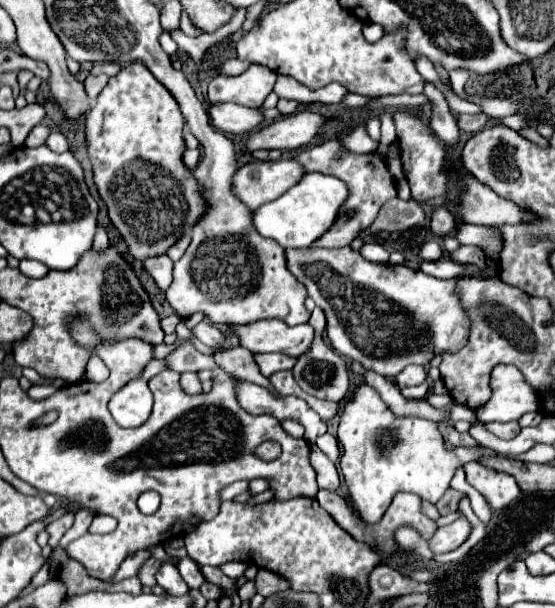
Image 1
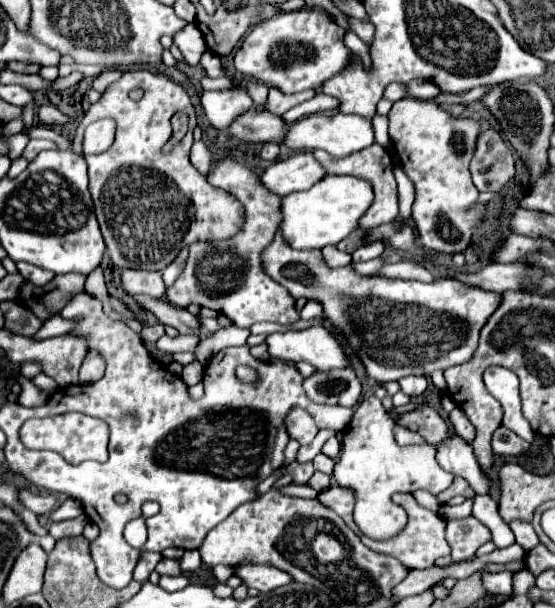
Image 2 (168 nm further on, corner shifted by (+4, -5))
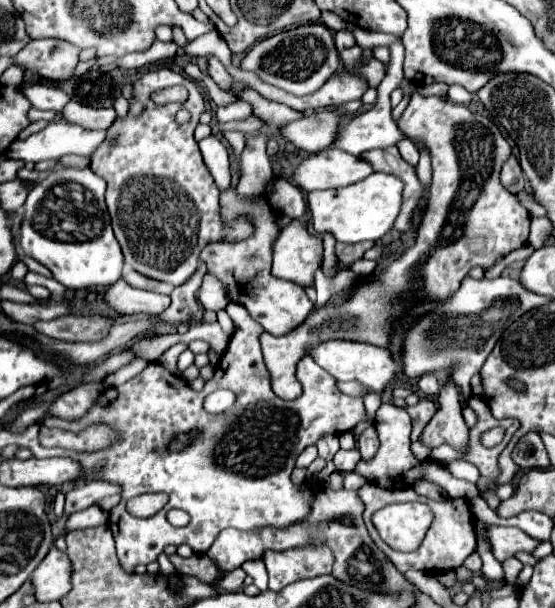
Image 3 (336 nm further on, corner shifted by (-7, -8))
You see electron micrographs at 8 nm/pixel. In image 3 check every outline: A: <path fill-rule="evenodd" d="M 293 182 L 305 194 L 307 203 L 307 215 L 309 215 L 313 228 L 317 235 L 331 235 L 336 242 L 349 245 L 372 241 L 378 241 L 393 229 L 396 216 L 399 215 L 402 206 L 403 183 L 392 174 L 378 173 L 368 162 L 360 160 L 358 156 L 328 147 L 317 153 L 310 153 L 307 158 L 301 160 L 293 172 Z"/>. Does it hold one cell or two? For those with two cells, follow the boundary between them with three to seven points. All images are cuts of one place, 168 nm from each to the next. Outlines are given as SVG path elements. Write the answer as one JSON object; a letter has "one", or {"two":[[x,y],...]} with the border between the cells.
{"A":{"two":[[374,172],[348,185],[328,189],[313,189],[305,194]]}}

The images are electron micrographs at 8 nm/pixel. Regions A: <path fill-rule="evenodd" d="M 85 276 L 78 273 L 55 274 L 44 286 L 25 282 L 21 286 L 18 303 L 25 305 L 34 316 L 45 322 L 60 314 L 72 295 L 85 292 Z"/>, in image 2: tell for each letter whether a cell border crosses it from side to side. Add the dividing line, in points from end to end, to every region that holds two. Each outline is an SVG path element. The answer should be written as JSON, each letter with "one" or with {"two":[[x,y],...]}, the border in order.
{"A":"one"}

